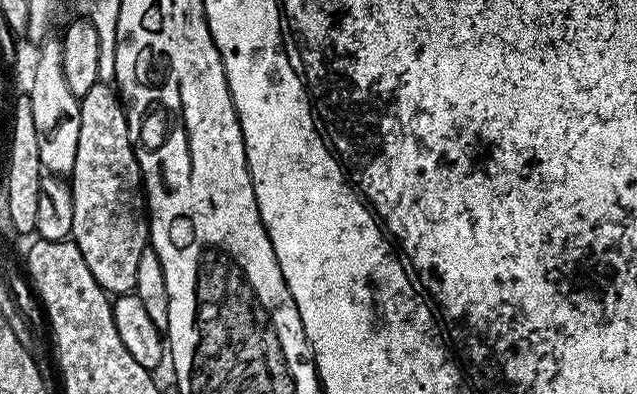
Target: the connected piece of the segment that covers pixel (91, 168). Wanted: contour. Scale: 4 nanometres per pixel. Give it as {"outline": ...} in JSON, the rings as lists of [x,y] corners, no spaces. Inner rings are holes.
{"outline":[[[96,82],[94,88],[90,88],[90,92],[86,92],[86,96],[80,99],[80,119],[82,124],[78,128],[78,157],[74,160],[70,175],[74,204],[74,224],[70,238],[82,252],[86,268],[90,268],[94,280],[98,280],[103,290],[112,296],[130,294],[136,289],[138,260],[142,257],[142,252],[149,249],[150,239],[144,183],[140,177],[136,153],[132,151],[128,117],[119,93],[109,83]]]}

